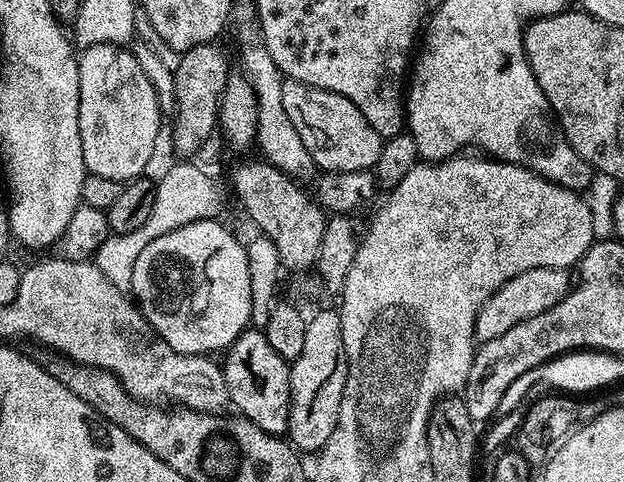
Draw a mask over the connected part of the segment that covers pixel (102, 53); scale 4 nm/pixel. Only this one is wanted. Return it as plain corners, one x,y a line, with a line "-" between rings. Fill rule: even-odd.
94,44
83,47
78,58
78,84
80,103
78,104
78,128
82,136
82,156
84,169
94,176
118,183
141,177
156,150
156,137
160,134
162,113
150,80
142,72
141,65
131,49
114,44

